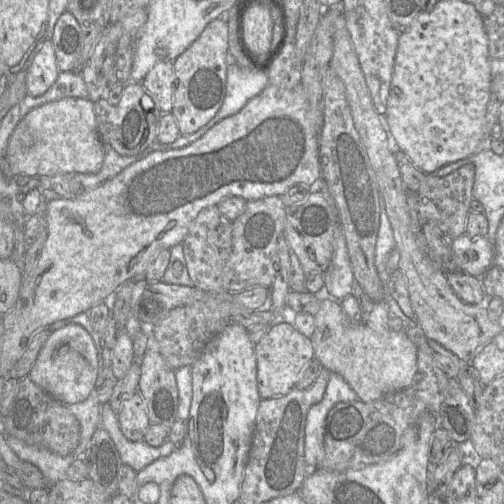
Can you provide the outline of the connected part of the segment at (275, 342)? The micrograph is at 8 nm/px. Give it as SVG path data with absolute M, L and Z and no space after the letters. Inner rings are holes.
M290 316L277 319L268 326L265 334L255 344L254 350L257 365L257 388L261 399L287 394L294 388L307 364L314 359L311 339L295 328Z

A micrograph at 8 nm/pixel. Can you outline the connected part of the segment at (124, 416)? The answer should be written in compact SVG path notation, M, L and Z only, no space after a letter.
M139 392L123 403L118 421L122 433L128 440L132 442L144 440L150 421L146 402Z

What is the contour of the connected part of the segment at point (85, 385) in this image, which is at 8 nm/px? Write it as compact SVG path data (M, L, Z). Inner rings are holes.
M67 324L50 331L39 351L28 377L47 394L64 405L72 405L87 399L99 374L99 355L91 335L78 324Z

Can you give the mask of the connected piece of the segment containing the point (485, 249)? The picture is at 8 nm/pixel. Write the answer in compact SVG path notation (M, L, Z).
M465 233L454 238L450 248L457 268L471 276L483 276L494 258L493 242L486 236L470 237Z

